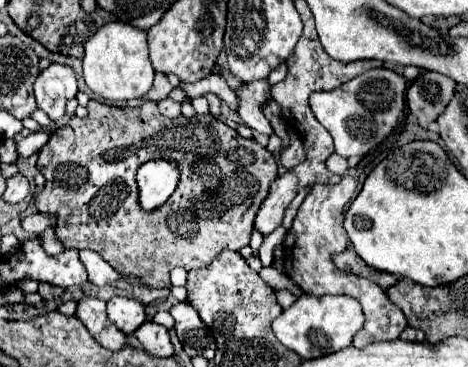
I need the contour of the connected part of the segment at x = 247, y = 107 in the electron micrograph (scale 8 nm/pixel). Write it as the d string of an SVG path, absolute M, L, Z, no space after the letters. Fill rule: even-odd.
M261 80L261 82L251 82L251 84L243 84L239 90L237 90L237 96L241 100L241 106L239 106L239 116L241 120L261 132L261 134L267 134L267 136L273 136L273 128L269 124L269 120L263 116L263 106L265 106L265 100L267 100L267 92L269 92L269 86L267 86L267 80Z

